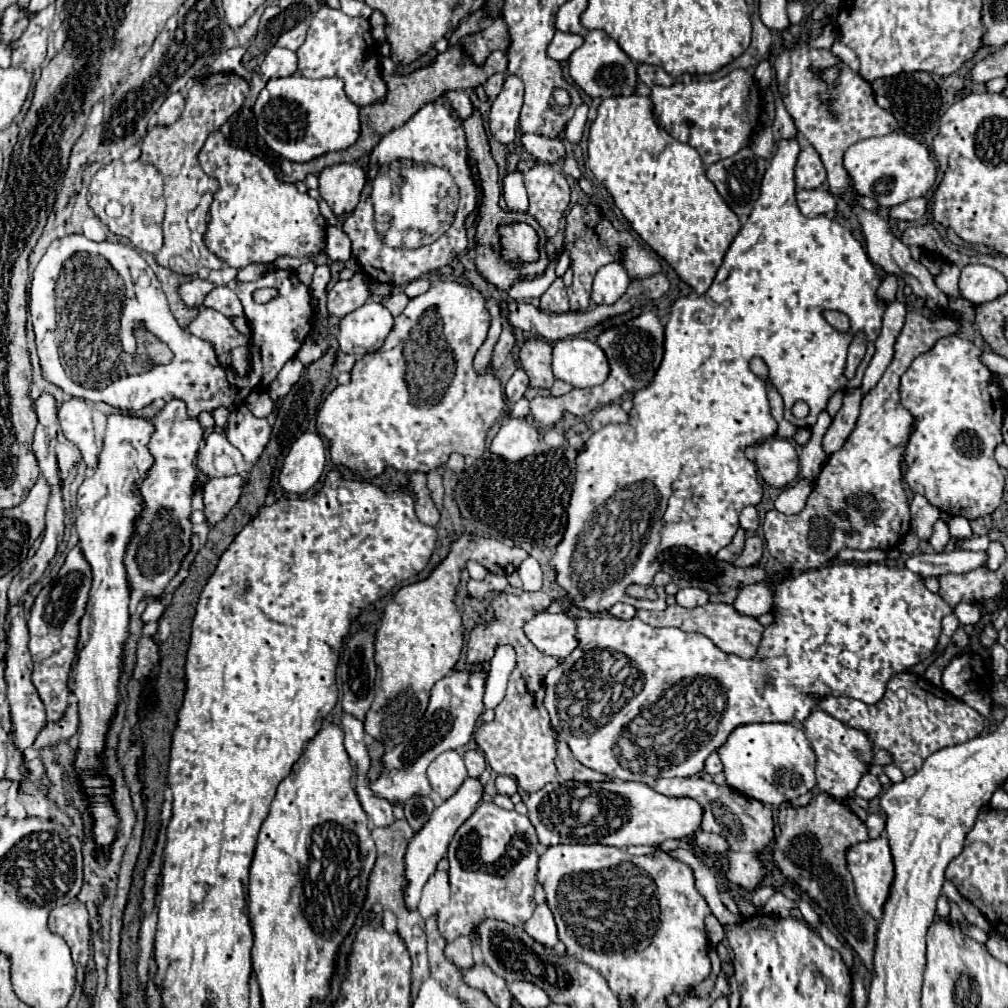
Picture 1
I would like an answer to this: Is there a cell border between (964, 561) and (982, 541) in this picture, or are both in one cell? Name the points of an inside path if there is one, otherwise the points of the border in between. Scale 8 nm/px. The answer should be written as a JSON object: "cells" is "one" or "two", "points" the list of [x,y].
{"cells":"two","points":[[954,548],[958,550],[967,550],[974,552],[987,552]]}

